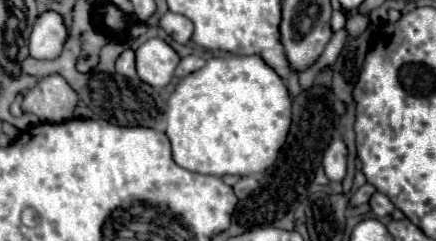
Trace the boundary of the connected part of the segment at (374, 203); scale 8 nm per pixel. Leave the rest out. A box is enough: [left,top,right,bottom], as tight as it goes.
[369,193,393,217]

